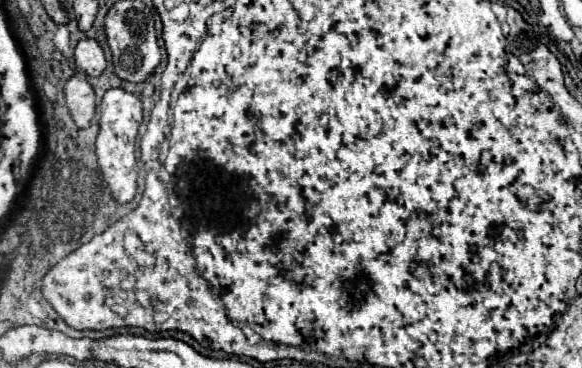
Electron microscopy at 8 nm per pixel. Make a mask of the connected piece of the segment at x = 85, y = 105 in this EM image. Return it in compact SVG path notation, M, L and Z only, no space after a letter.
M73 76L69 78L69 82L65 82L65 102L67 108L75 120L75 124L79 128L87 128L95 116L95 92L91 88L91 84L81 78L81 76Z

